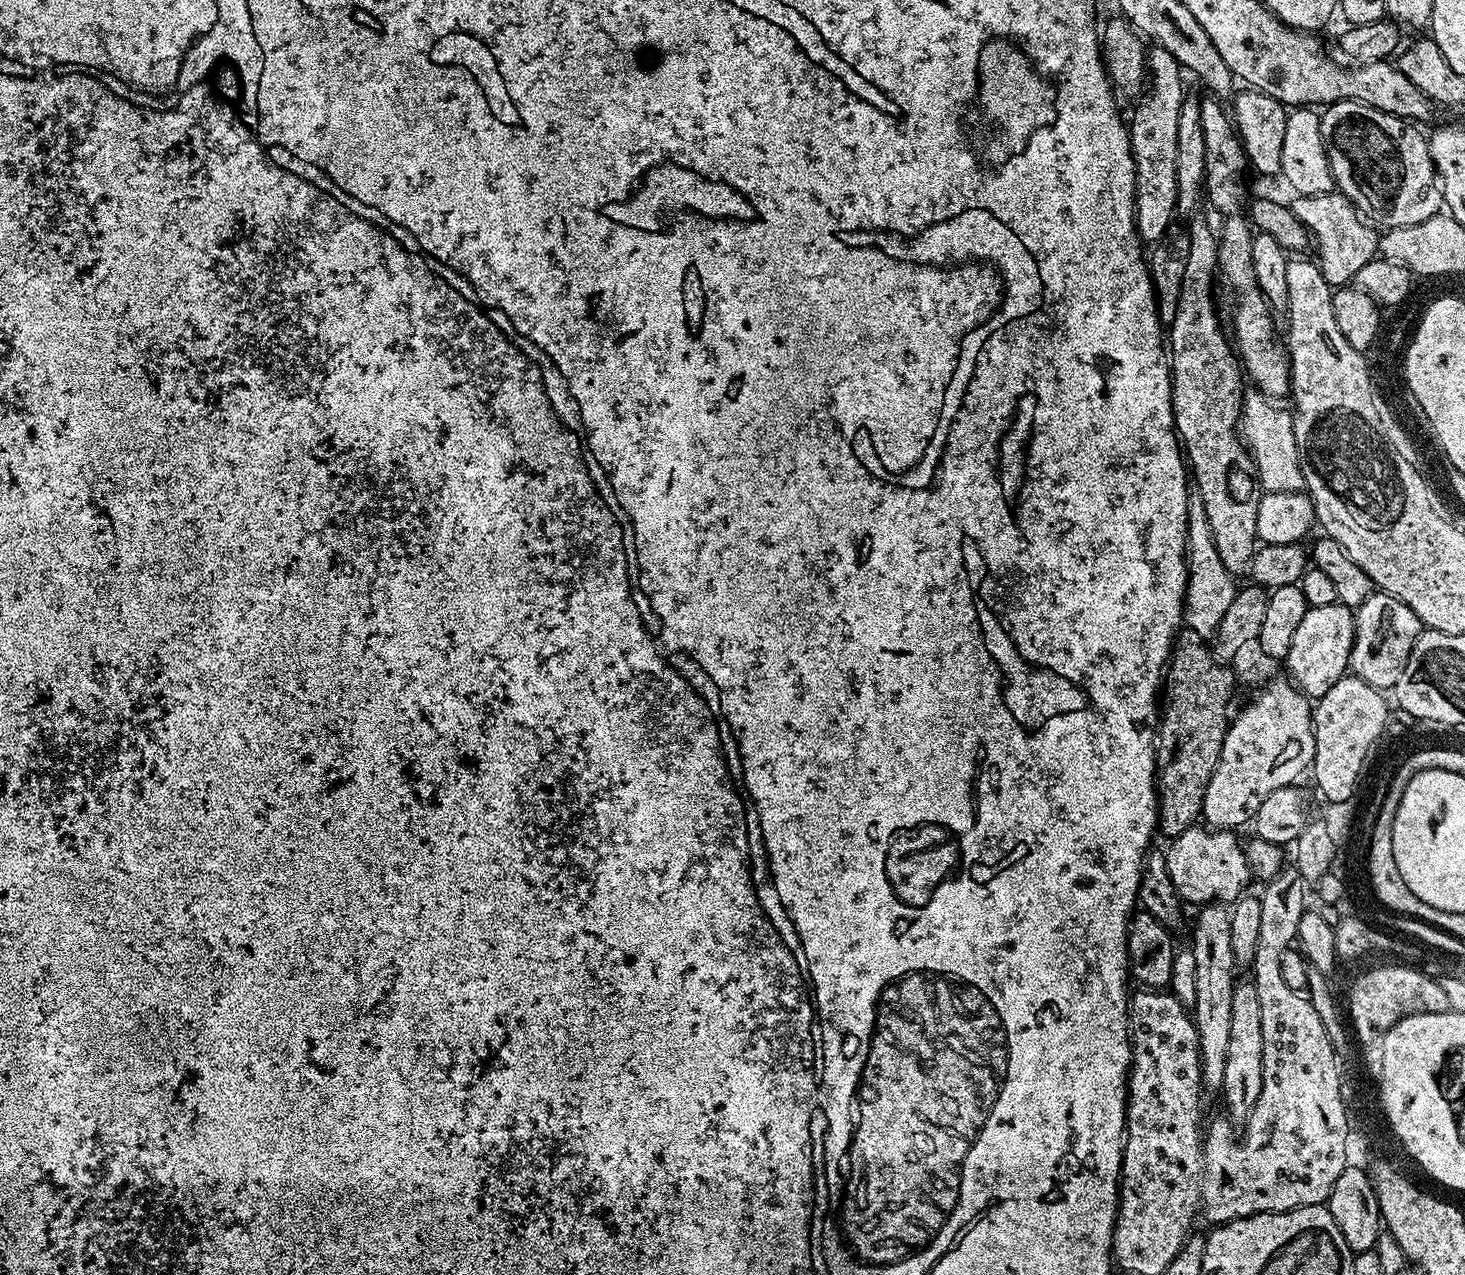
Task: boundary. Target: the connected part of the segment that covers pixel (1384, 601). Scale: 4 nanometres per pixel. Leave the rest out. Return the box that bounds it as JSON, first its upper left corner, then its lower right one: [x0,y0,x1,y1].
[1348,591,1421,690]

